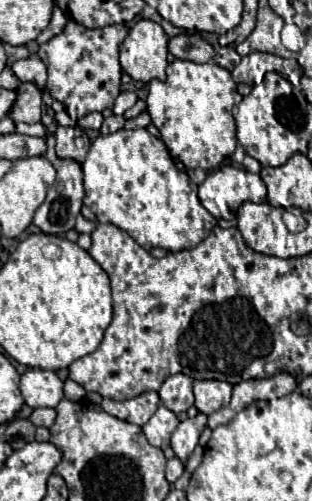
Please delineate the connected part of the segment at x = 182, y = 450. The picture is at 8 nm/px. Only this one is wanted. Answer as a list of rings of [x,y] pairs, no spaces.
[[[201,412],[195,418],[187,418],[177,426],[177,430],[171,436],[171,448],[175,450],[175,456],[179,460],[189,458],[189,454],[193,452],[193,448],[199,442],[199,434],[203,432],[205,426],[207,426],[207,414],[201,414]]]

